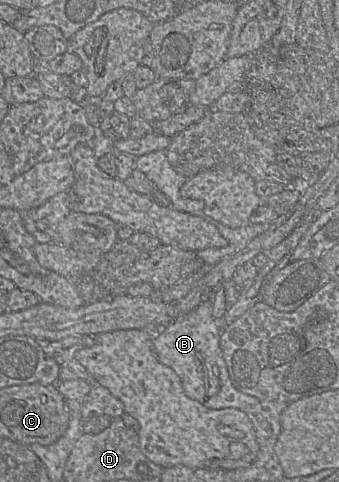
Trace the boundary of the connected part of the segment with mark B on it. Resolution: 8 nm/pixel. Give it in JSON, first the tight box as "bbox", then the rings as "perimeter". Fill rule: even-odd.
{"bbox":[153,300,259,413],"perimeter":[[[213,300],[202,301],[185,316],[162,328],[153,339],[153,346],[158,360],[174,370],[190,399],[209,409],[236,408],[245,413],[246,408],[259,402],[253,396],[238,391],[232,384],[219,345],[221,326],[212,317]]]}

